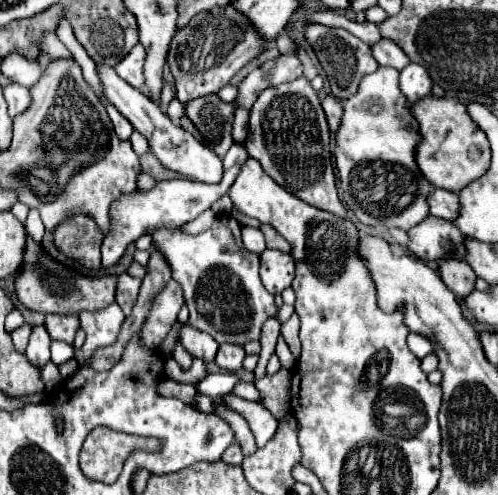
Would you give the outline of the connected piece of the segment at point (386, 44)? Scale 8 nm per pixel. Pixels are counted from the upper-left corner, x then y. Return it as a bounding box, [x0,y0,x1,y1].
[371,39,409,71]

